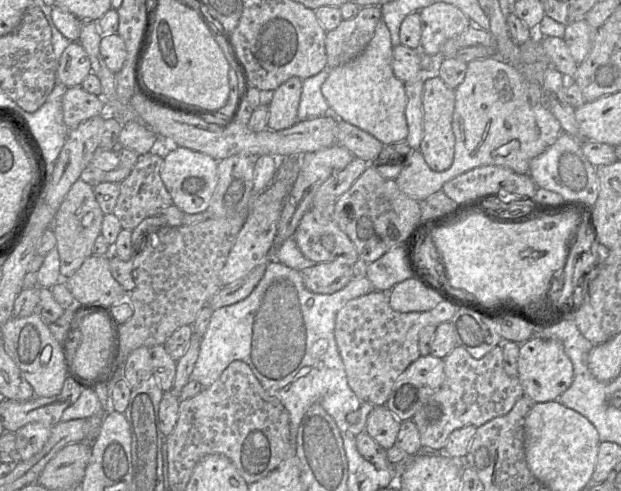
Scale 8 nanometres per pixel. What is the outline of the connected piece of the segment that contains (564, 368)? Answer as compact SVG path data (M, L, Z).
M530 338L521 343L518 357L518 378L524 396L535 403L544 403L558 399L572 384L574 373L570 358L563 346L555 341L541 338Z

